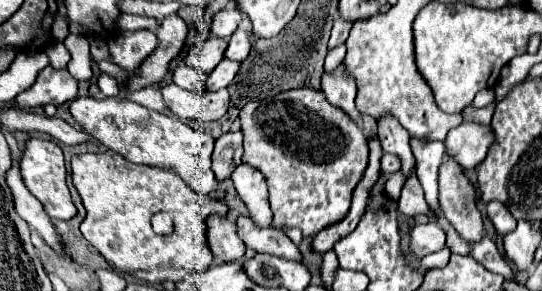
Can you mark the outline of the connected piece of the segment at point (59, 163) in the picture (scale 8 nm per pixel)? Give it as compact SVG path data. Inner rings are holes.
M40 138L28 140L26 150L22 154L22 160L20 160L20 168L22 168L22 178L24 178L26 186L28 186L28 190L42 202L42 206L48 212L50 218L70 220L72 216L76 216L76 206L72 204L70 190L66 186L64 154L62 154L62 150L60 150L60 146L56 142L40 140Z

